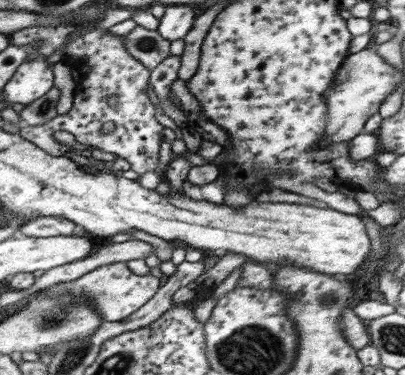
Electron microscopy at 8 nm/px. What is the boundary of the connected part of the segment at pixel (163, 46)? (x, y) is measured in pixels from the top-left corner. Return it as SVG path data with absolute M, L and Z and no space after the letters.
M140 26L123 36L125 50L147 69L154 68L168 58L170 43L169 40L162 39L158 32Z

